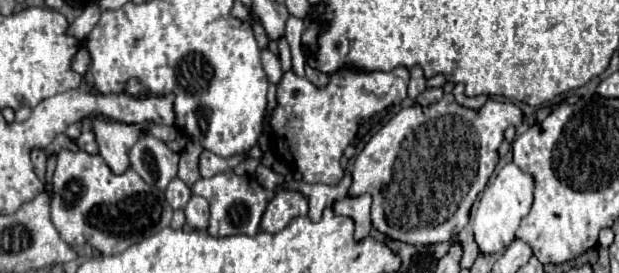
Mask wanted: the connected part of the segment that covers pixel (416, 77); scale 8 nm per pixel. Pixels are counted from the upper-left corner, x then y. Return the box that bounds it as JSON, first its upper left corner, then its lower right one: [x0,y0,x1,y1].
[409,66,425,98]

